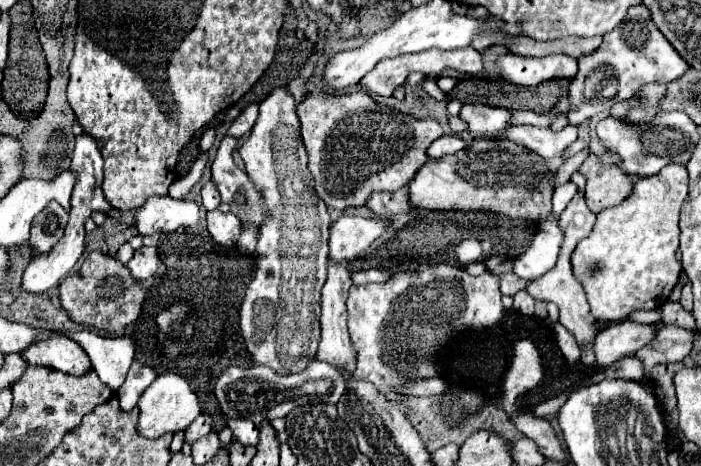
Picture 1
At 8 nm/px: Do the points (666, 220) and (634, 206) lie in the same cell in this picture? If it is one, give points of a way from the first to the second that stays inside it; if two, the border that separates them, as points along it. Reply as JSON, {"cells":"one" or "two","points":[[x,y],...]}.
{"cells":"one","points":[[651,210]]}

